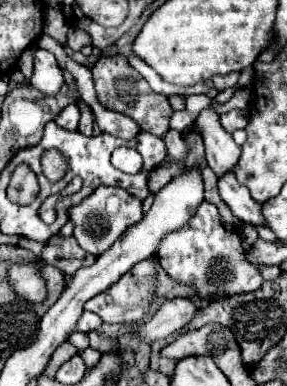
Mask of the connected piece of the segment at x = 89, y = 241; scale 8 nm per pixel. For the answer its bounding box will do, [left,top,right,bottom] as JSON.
[68,187,142,255]

